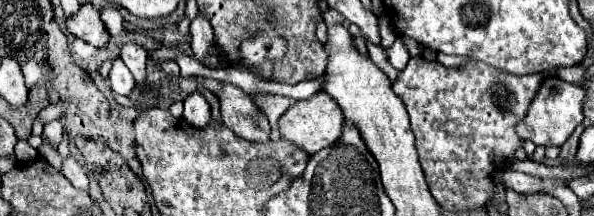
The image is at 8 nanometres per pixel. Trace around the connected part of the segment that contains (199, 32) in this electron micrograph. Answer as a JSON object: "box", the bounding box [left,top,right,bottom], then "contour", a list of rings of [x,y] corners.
{"box":[191,16,213,64],"contour":[[[197,16],[191,22],[191,50],[193,56],[203,64],[203,60],[209,56],[213,46],[213,30],[209,20],[203,20],[203,16]]]}

